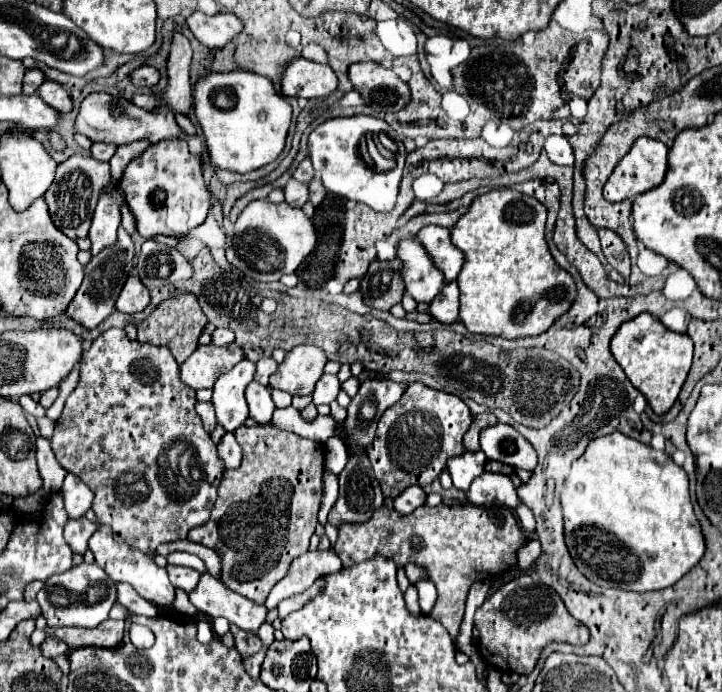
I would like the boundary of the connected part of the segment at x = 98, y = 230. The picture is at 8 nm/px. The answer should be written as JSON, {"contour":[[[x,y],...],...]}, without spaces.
{"contour":[[[117,182],[113,184],[113,192],[101,192],[101,200],[97,202],[93,224],[89,230],[91,238],[91,254],[99,254],[105,246],[117,242],[117,228],[121,224],[121,206],[125,204],[125,196],[117,190]]]}

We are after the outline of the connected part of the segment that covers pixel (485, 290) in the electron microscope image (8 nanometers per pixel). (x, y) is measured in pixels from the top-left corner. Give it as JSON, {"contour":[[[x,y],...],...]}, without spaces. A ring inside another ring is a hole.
{"contour":[[[491,190],[473,200],[469,212],[451,230],[453,244],[465,254],[463,270],[457,278],[461,292],[459,320],[471,334],[503,336],[503,338],[525,338],[547,332],[561,314],[565,314],[577,296],[577,286],[569,272],[565,272],[553,260],[545,242],[547,210],[541,202],[515,190]]]}

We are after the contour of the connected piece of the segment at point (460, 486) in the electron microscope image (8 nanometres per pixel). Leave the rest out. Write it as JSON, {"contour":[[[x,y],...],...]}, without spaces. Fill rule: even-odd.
{"contour":[[[463,452],[461,456],[455,456],[447,462],[447,470],[453,478],[453,486],[457,490],[467,492],[473,478],[481,476],[485,472],[485,454],[483,452]]]}

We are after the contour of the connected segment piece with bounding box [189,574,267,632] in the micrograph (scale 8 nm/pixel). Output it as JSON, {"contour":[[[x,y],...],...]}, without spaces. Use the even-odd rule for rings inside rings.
{"contour":[[[211,574],[201,576],[197,588],[189,594],[189,600],[199,612],[211,618],[223,616],[247,632],[257,632],[267,616],[265,606],[225,588],[223,582],[215,580]]]}

